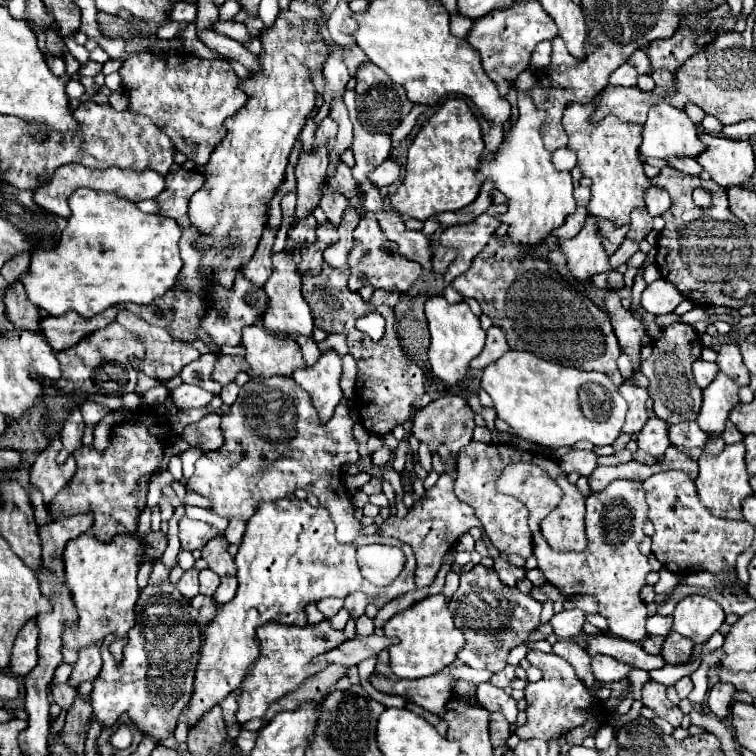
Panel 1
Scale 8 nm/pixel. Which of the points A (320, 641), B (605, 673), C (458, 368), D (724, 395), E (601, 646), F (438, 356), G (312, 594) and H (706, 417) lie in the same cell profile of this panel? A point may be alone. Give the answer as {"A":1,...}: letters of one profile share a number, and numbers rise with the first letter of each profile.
{"A":1,"B":2,"C":3,"D":4,"E":5,"F":3,"G":6,"H":4}

